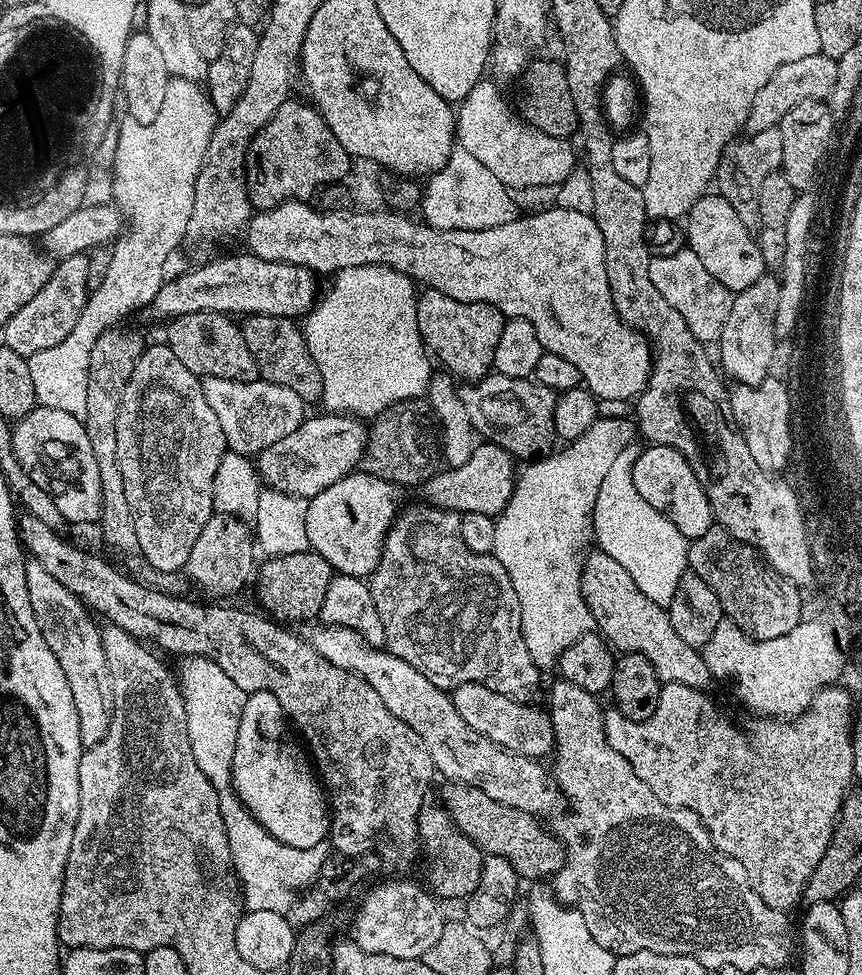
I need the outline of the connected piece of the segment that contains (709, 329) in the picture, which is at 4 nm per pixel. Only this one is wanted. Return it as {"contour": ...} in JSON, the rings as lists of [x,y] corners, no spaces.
{"contour":[[[686,246],[678,250],[678,254],[653,256],[650,262],[650,279],[654,281],[662,298],[666,298],[666,302],[670,302],[670,306],[674,306],[678,314],[682,314],[682,319],[686,326],[690,326],[690,334],[694,334],[694,338],[702,342],[719,341],[722,326],[726,326],[726,317],[730,315],[734,294],[729,288],[722,286],[722,282],[718,282],[718,278],[714,278],[714,274],[706,270],[706,266],[702,266],[698,254],[694,254]]]}

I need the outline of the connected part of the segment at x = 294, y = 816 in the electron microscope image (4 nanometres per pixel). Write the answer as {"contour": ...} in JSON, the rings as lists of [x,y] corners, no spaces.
{"contour":[[[253,692],[242,710],[242,718],[238,722],[238,742],[234,742],[232,785],[246,810],[250,810],[250,814],[254,814],[254,818],[258,818],[258,822],[262,822],[262,826],[266,826],[266,830],[278,838],[278,842],[286,842],[286,846],[313,848],[329,839],[330,801],[314,771],[309,753],[290,727],[289,718],[274,694]]]}

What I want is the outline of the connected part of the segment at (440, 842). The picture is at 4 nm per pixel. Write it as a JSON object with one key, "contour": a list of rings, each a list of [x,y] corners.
{"contour":[[[432,794],[425,795],[424,805],[416,816],[416,827],[419,839],[422,841],[422,856],[424,852],[424,864],[428,867],[429,889],[441,901],[460,900],[470,897],[474,890],[478,890],[478,878],[482,878],[482,866],[484,865],[485,853],[454,822],[454,818],[448,813],[439,799]]]}

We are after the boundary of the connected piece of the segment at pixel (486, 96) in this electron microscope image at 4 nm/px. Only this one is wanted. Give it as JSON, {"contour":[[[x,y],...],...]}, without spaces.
{"contour":[[[482,78],[474,86],[474,90],[470,90],[470,94],[466,99],[459,101],[456,113],[456,138],[459,147],[466,150],[466,154],[474,154],[474,158],[478,158],[478,162],[482,162],[482,166],[486,166],[486,170],[490,170],[490,174],[494,174],[494,178],[498,178],[498,182],[502,182],[509,190],[517,190],[516,188],[548,188],[551,184],[560,186],[567,181],[568,177],[573,175],[576,164],[576,156],[578,160],[578,152],[572,149],[572,140],[563,136],[551,136],[550,134],[542,134],[536,128],[531,128],[515,115],[511,116],[508,108],[504,105],[504,100],[500,97],[496,90],[497,81],[492,78]]]}

